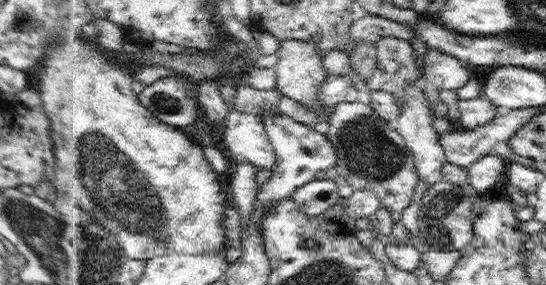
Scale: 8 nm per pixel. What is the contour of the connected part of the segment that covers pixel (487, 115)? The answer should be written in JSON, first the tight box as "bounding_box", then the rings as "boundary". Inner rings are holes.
{"bounding_box":[459,94,498,130],"boundary":[[[484,94],[477,98],[460,100],[459,105],[462,128],[468,130],[478,129],[498,116],[498,106]]]}

